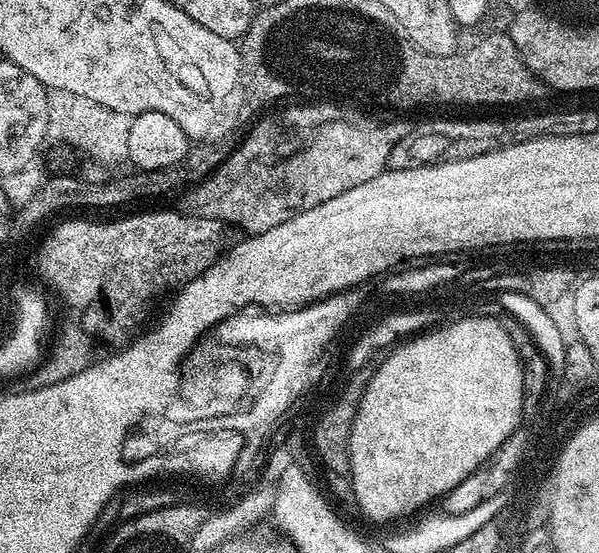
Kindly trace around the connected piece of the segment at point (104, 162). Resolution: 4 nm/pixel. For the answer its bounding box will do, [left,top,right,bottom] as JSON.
[39,88,134,176]

